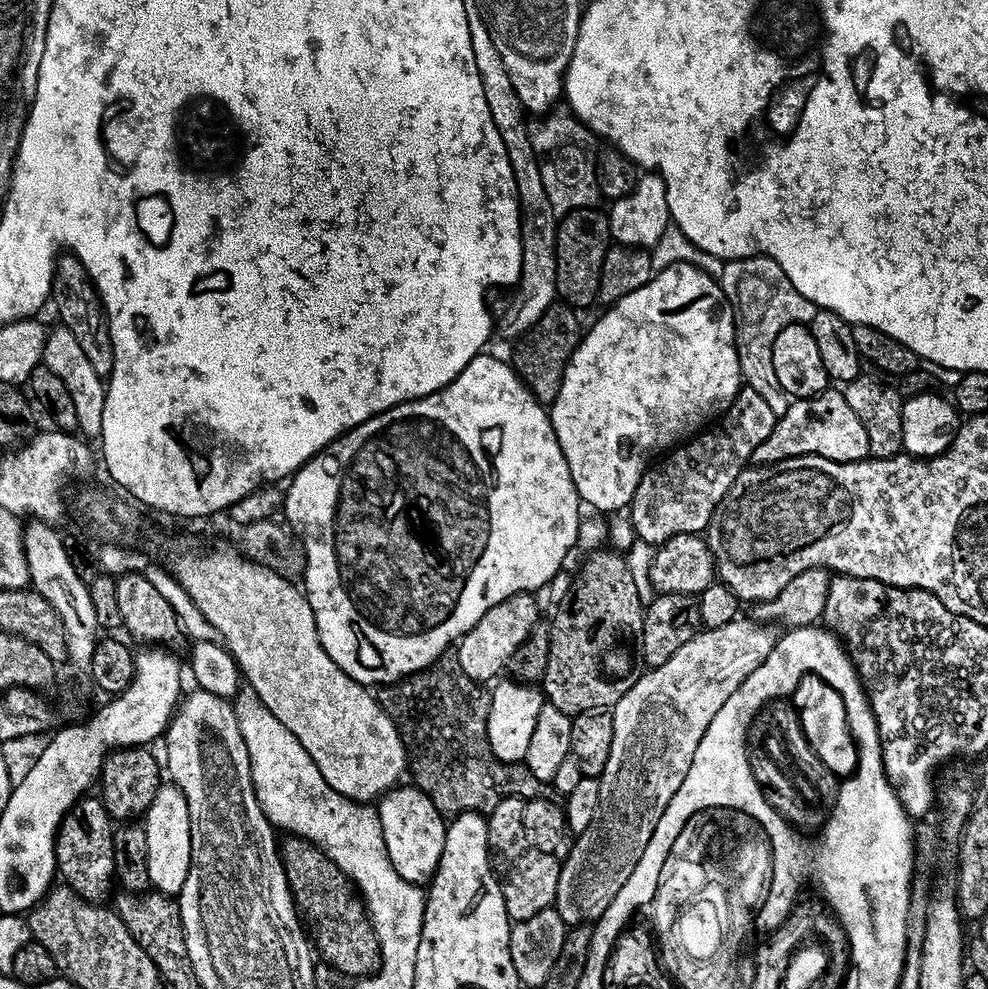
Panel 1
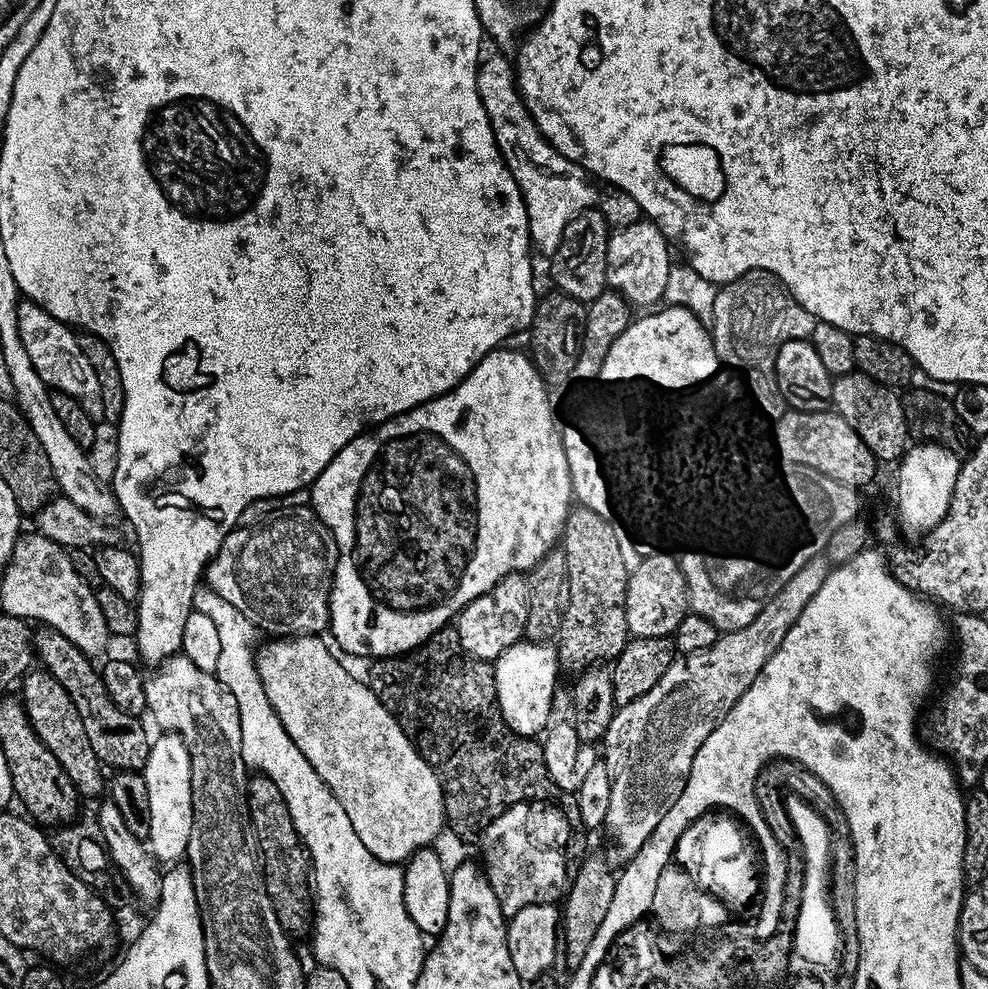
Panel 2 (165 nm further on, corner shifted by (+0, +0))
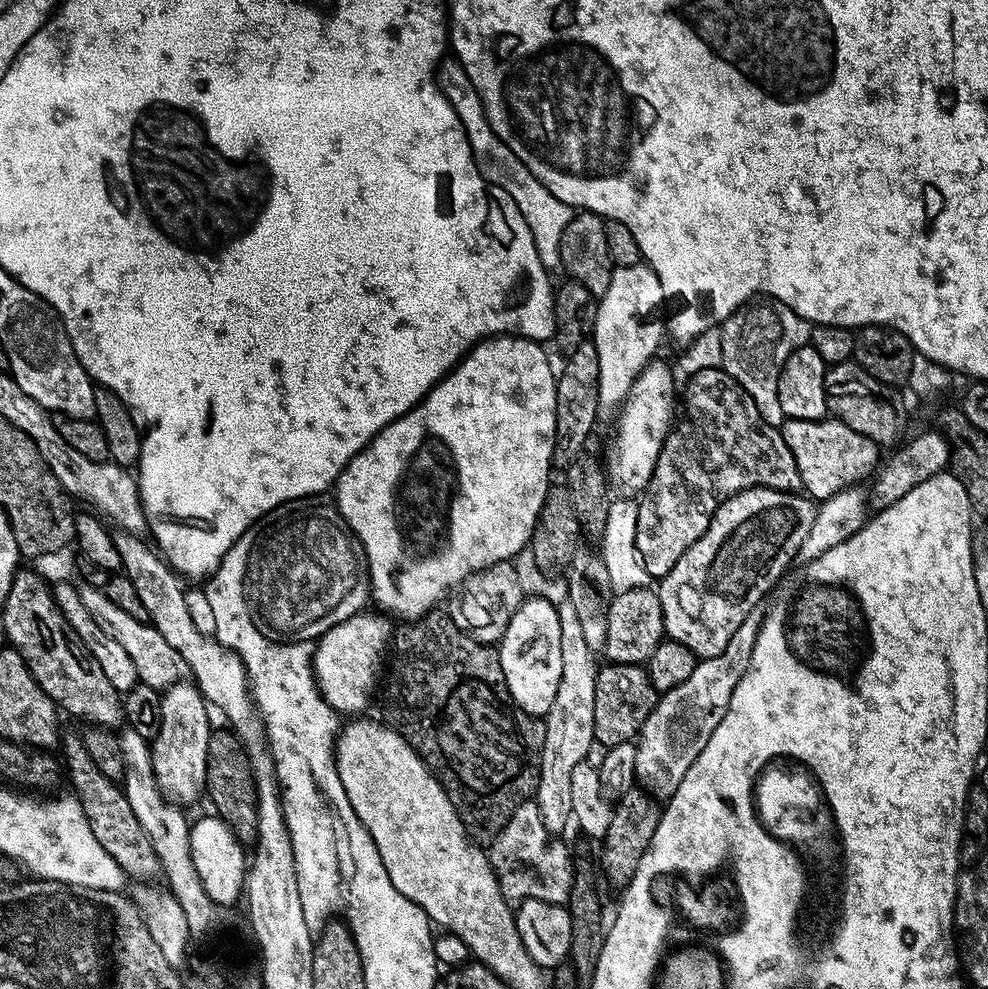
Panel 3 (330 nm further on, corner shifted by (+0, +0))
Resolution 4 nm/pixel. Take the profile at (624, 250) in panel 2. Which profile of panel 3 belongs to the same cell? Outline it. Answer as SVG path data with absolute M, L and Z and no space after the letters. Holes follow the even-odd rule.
M641 262L634 266L613 267L612 277L610 278L610 286L606 286L606 294L602 294L598 298L596 305L596 321L594 322L594 330L590 337L590 343L596 347L596 353L598 354L598 398L600 399L601 413L607 414L607 412L615 413L617 409L623 405L624 401L628 399L630 393L632 393L632 387L637 378L642 374L642 370L647 368L649 364L653 363L656 351L660 348L660 339L666 336L666 324L663 319L659 320L652 311L659 306L660 303L665 303L666 297L662 290L662 282L658 282L658 274L654 274L654 270L649 268L647 264Z

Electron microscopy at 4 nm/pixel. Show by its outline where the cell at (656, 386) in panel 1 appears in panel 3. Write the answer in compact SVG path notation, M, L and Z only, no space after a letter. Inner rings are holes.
M653 362L644 368L634 382L632 393L624 401L619 416L620 428L616 432L616 480L624 491L621 493L640 494L654 474L658 454L678 416L678 384L676 388L671 370L659 362Z

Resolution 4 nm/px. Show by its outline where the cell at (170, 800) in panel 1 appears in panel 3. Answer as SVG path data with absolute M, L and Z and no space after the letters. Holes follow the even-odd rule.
M177 682L163 689L162 726L158 738L151 741L153 770L161 791L177 806L192 804L205 795L206 746L210 742L213 725L208 725L209 705L192 682Z

